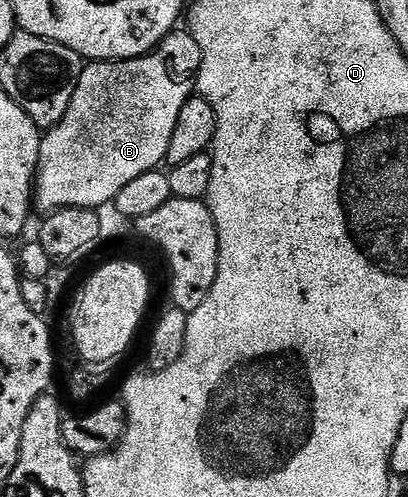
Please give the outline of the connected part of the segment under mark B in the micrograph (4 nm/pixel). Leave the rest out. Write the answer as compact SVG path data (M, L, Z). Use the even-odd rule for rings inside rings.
M178 27L162 40L157 51L144 57L89 62L80 75L72 103L68 103L68 111L64 111L64 119L49 130L40 143L38 169L34 172L33 204L45 211L72 207L101 210L102 205L109 206L114 202L132 179L155 172L168 155L176 118L184 103L195 96L201 58L200 43L196 43L193 32L185 33Z

